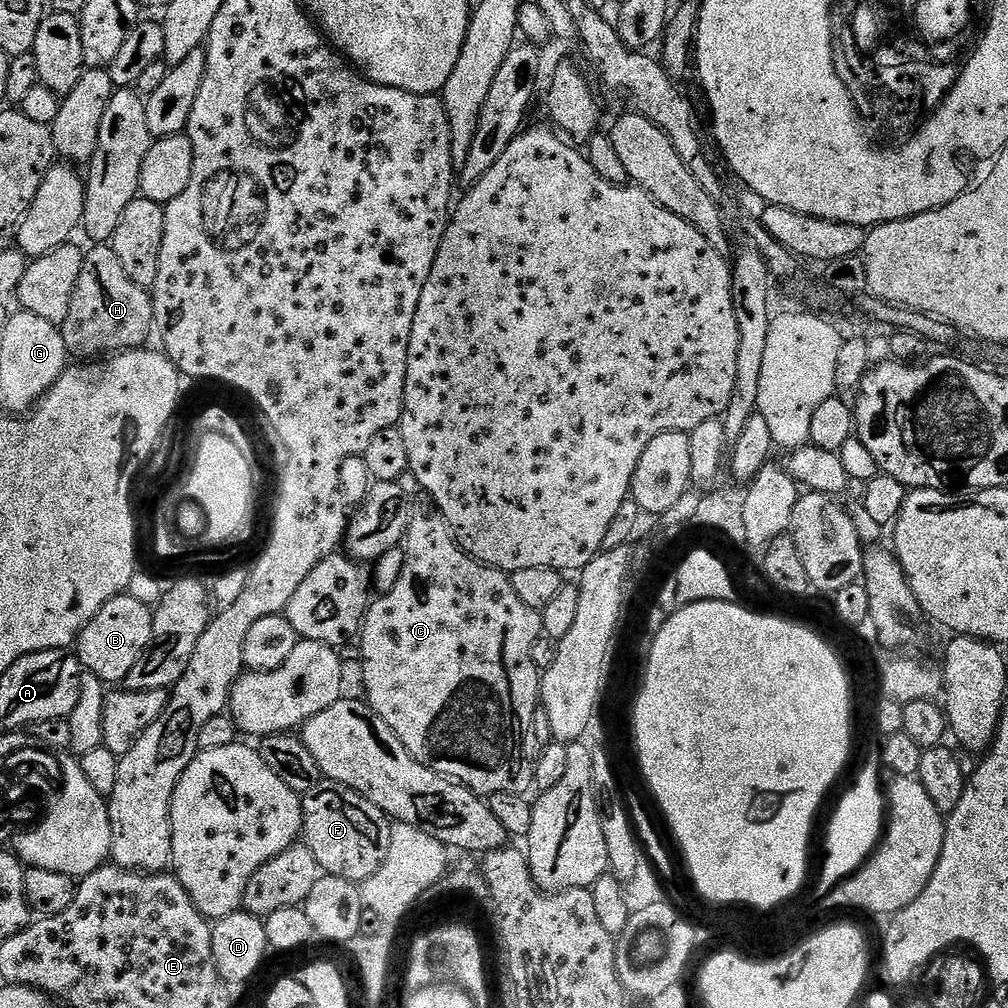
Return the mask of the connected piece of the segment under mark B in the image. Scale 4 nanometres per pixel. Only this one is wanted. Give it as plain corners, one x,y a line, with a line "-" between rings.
121,594
116,596
94,618
76,639
74,651
84,672
94,674
105,685
116,686
123,682
134,670
138,658
144,656
145,650
152,641
153,609
147,604
138,602
138,598

